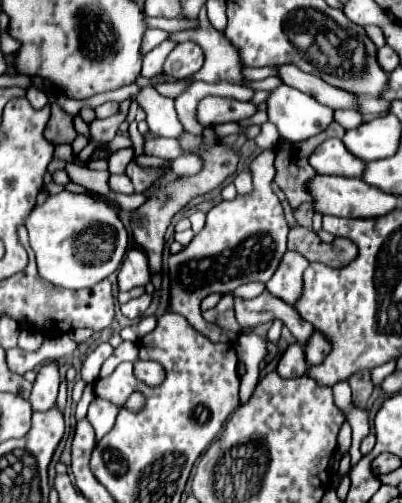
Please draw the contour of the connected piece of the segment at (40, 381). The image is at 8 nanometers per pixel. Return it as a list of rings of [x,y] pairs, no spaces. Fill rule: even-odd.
[[[49,362],[49,364],[39,368],[37,380],[33,382],[33,392],[29,398],[33,410],[45,412],[55,404],[59,382],[61,382],[61,376],[59,376],[57,362]]]

